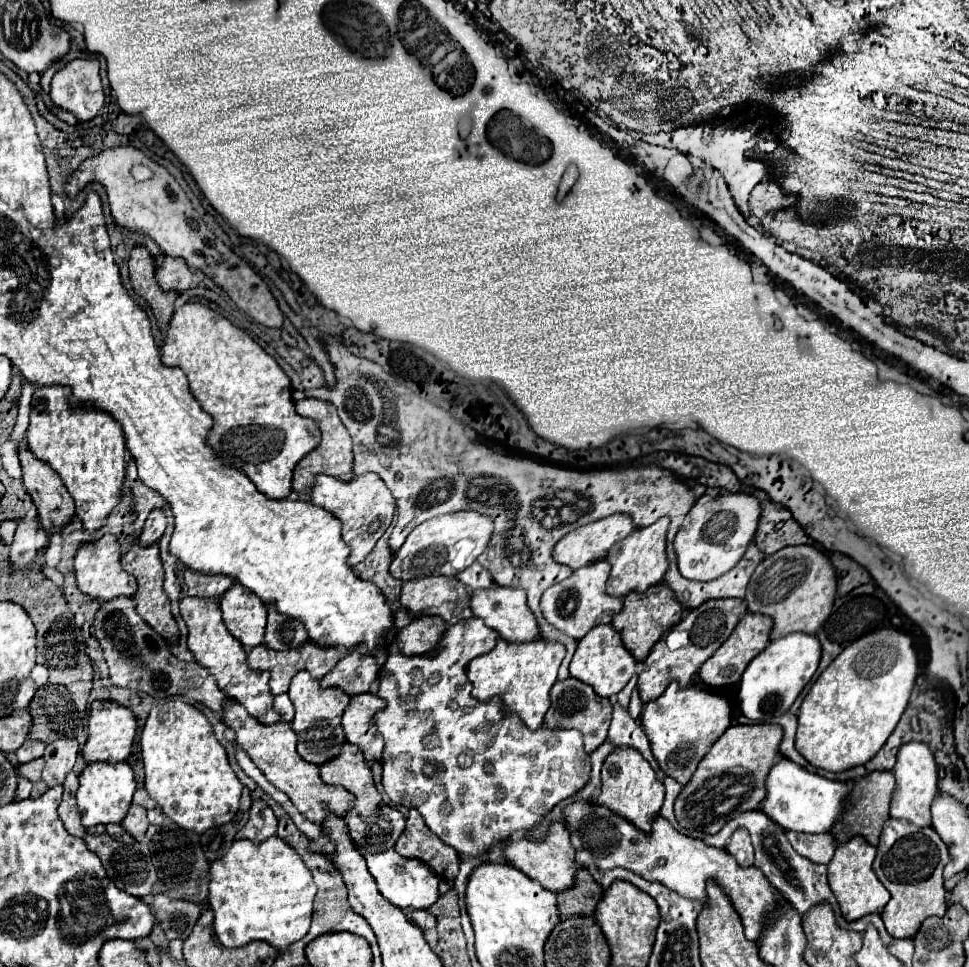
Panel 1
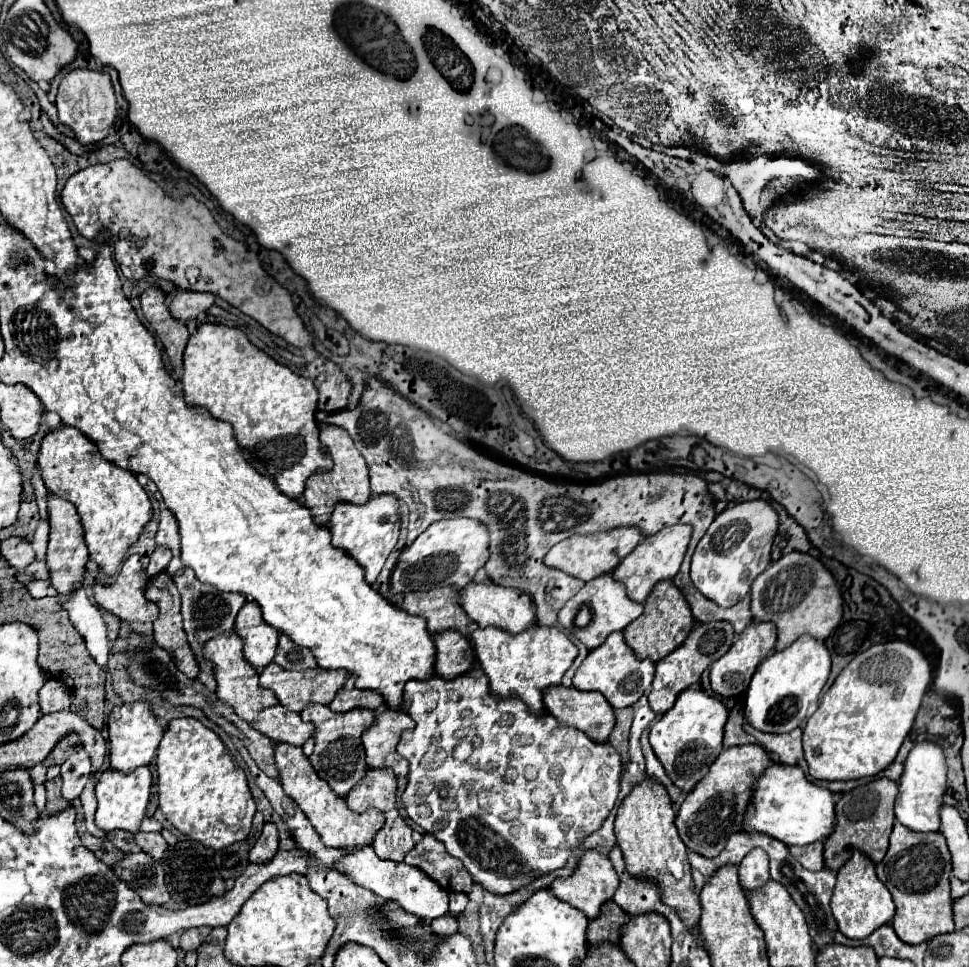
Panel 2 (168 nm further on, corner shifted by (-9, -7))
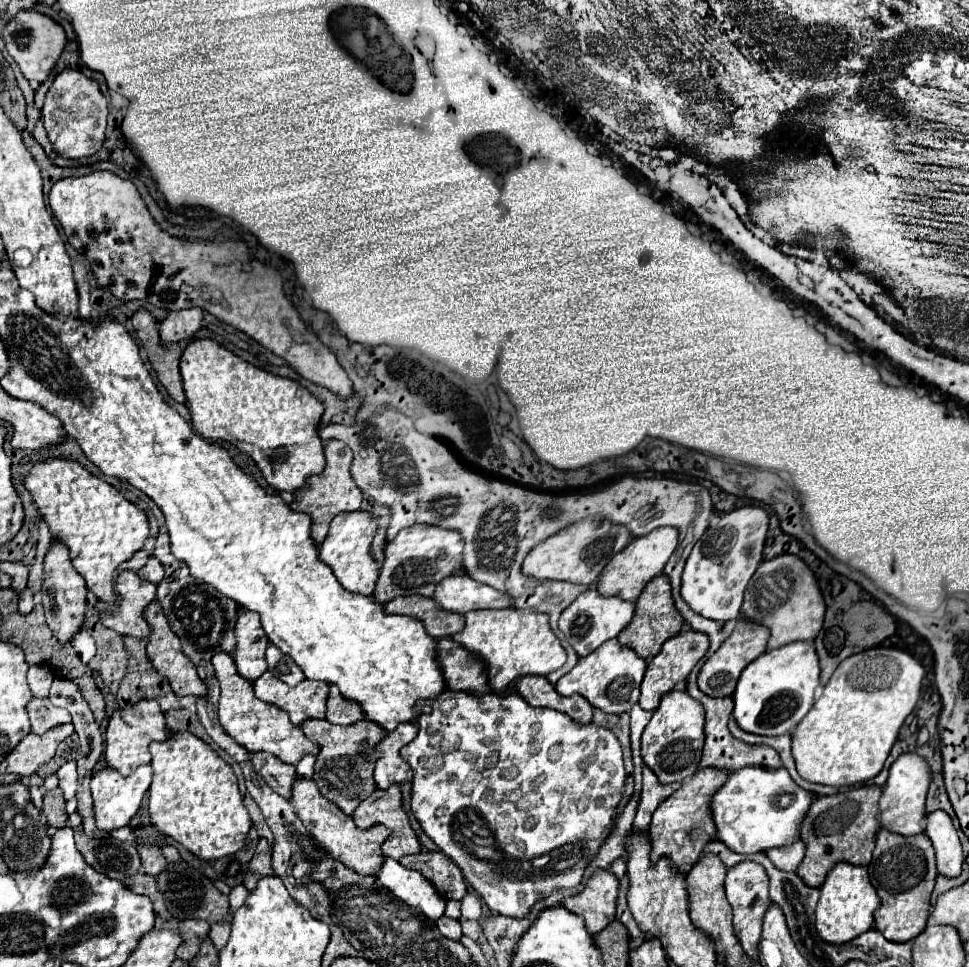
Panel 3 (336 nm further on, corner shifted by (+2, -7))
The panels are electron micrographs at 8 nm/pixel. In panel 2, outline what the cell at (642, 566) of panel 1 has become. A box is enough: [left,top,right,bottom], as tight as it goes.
[612,525,692,603]

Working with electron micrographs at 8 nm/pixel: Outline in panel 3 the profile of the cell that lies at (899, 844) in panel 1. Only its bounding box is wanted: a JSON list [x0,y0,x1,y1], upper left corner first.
[869,829,937,941]

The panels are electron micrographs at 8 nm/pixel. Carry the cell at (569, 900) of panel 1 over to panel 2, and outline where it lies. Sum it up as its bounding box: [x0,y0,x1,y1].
[588,901,630,947]

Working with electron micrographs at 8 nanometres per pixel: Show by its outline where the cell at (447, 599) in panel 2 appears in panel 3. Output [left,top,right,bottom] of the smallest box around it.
[385,595,465,637]

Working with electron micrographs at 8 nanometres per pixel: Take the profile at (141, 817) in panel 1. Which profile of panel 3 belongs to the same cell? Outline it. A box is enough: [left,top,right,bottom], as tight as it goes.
[139,845,165,875]

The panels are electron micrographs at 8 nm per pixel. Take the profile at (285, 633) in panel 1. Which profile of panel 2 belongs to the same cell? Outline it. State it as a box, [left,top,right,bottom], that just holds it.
[274,635,316,671]

